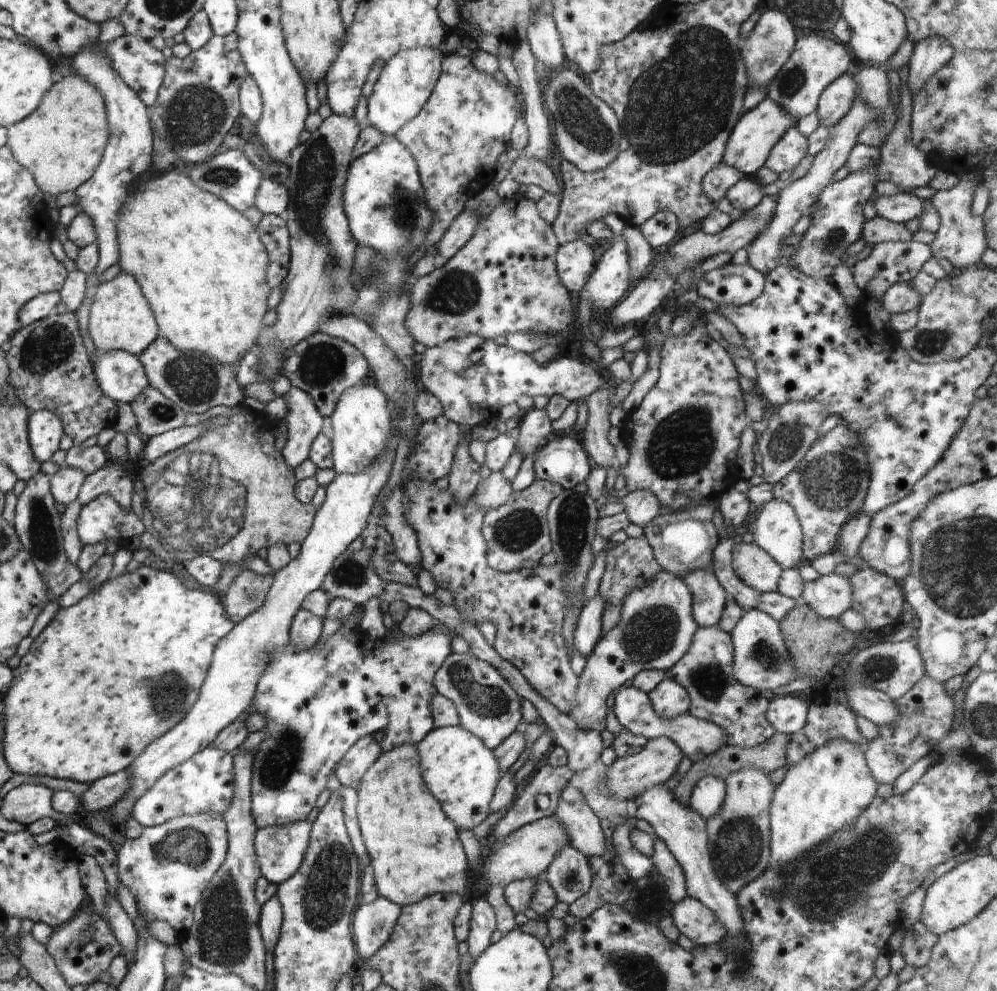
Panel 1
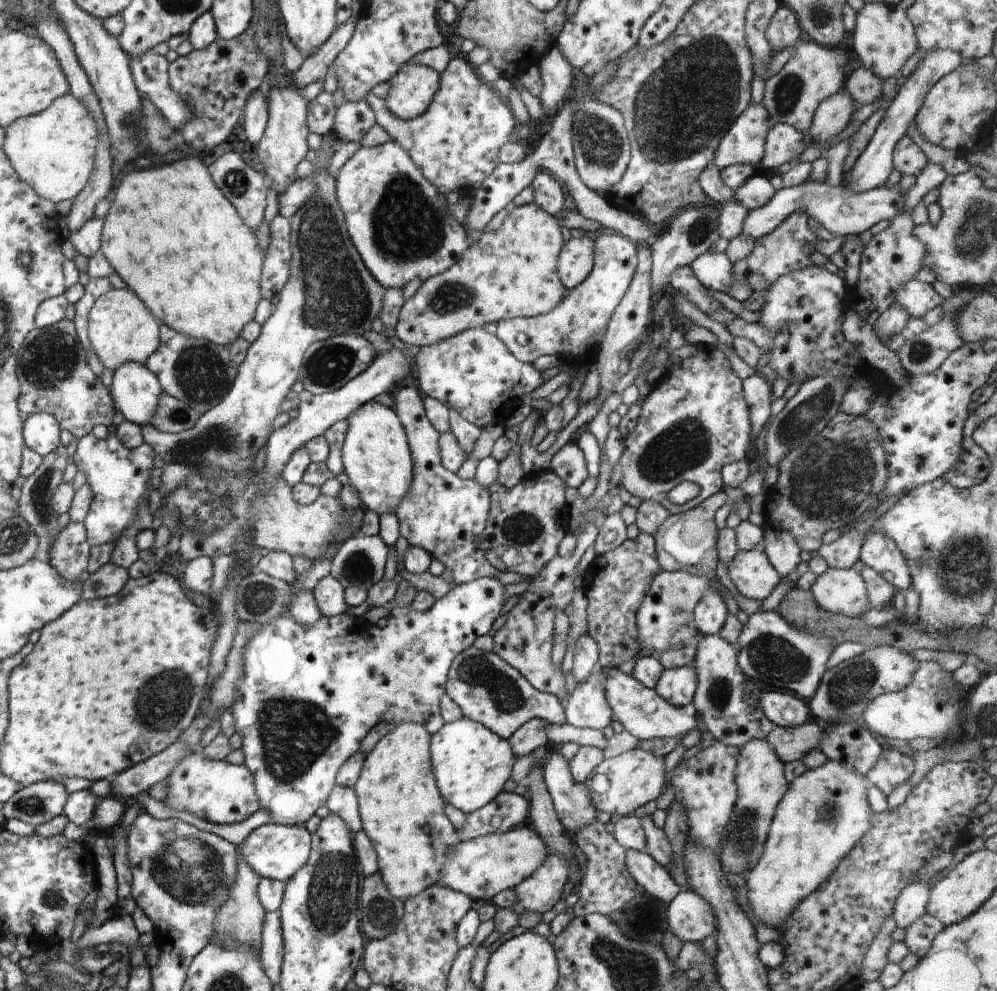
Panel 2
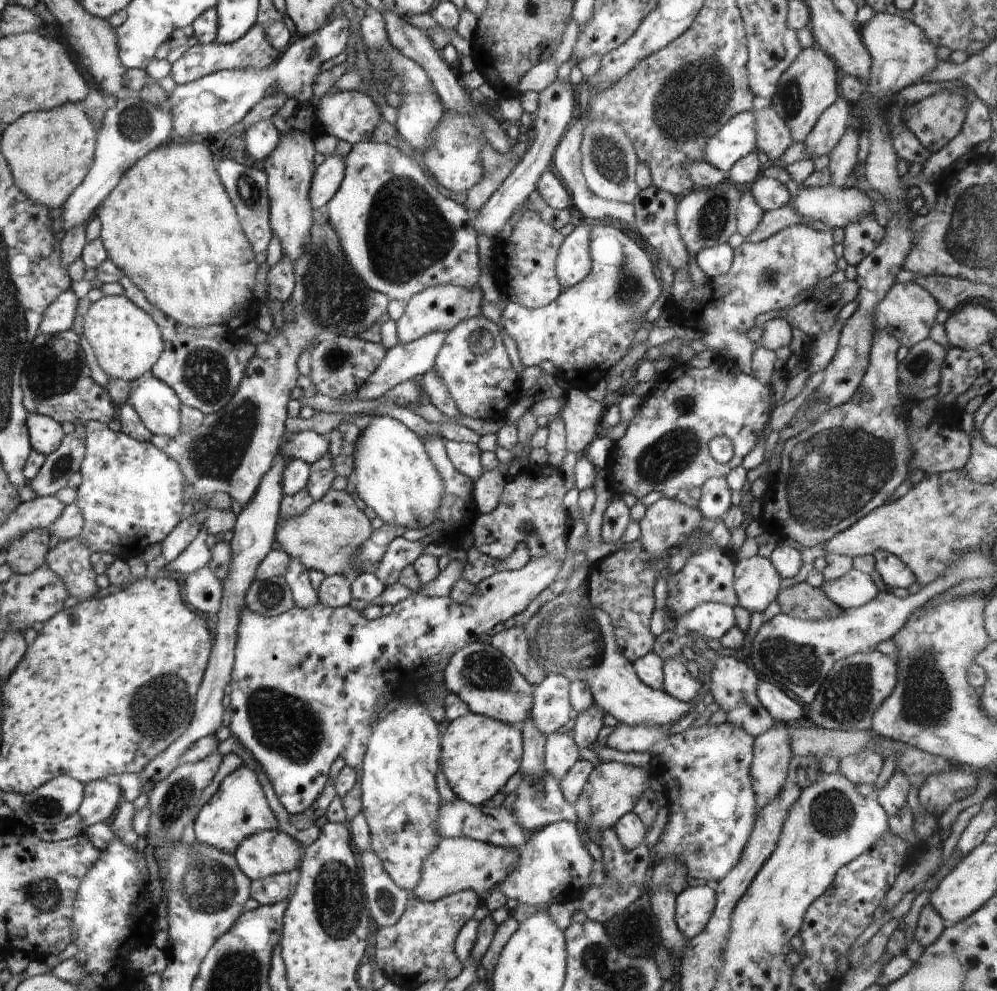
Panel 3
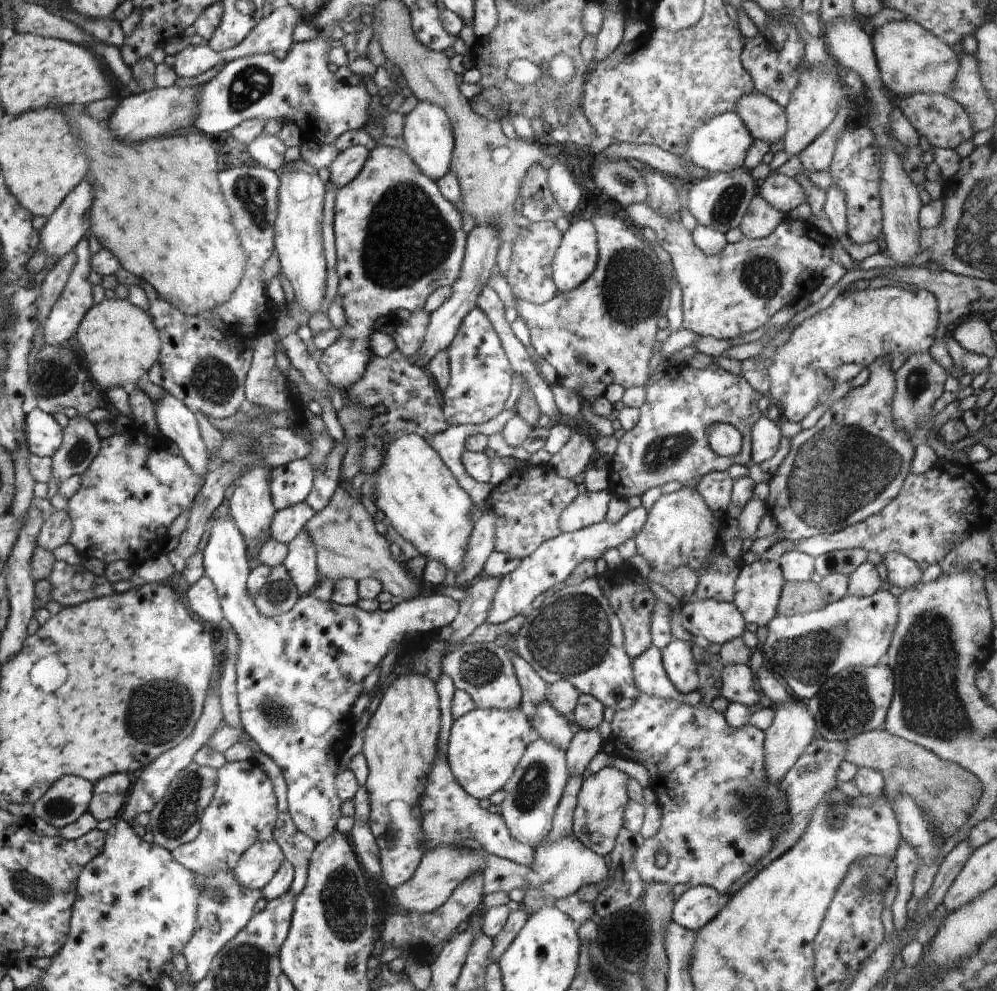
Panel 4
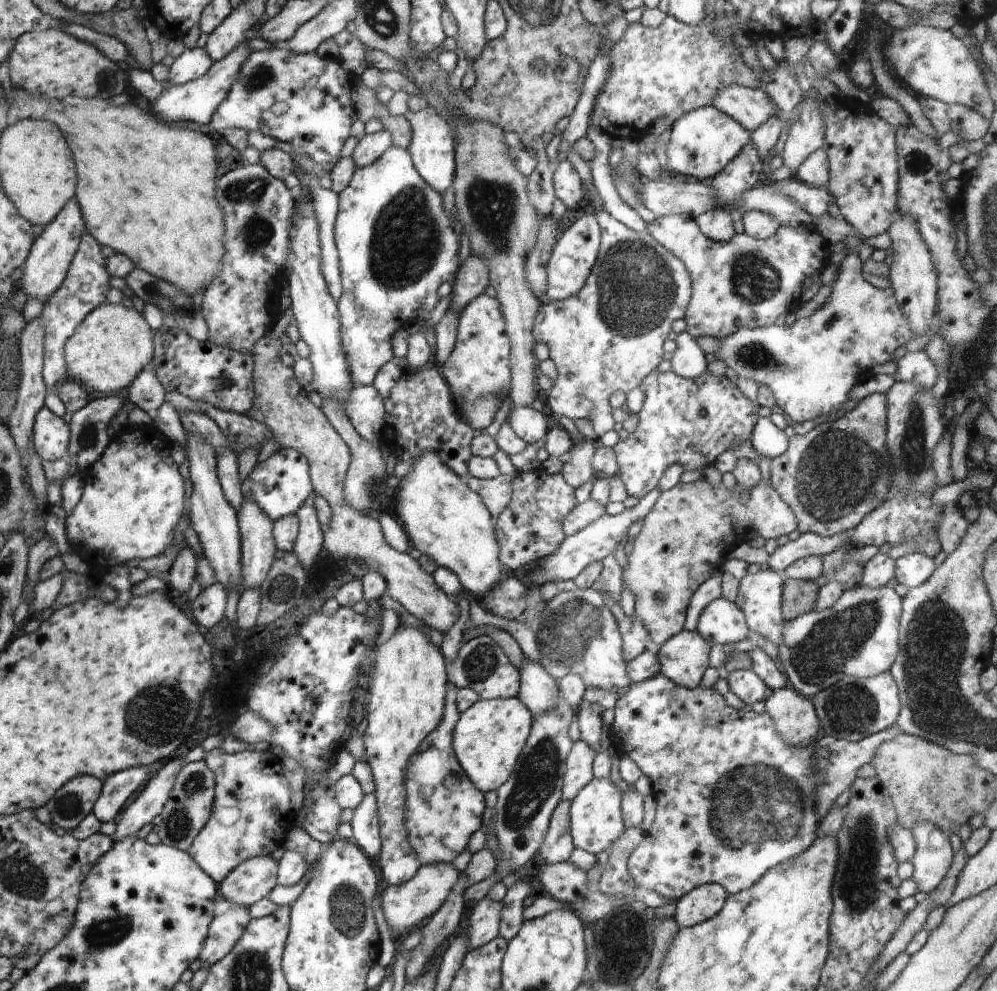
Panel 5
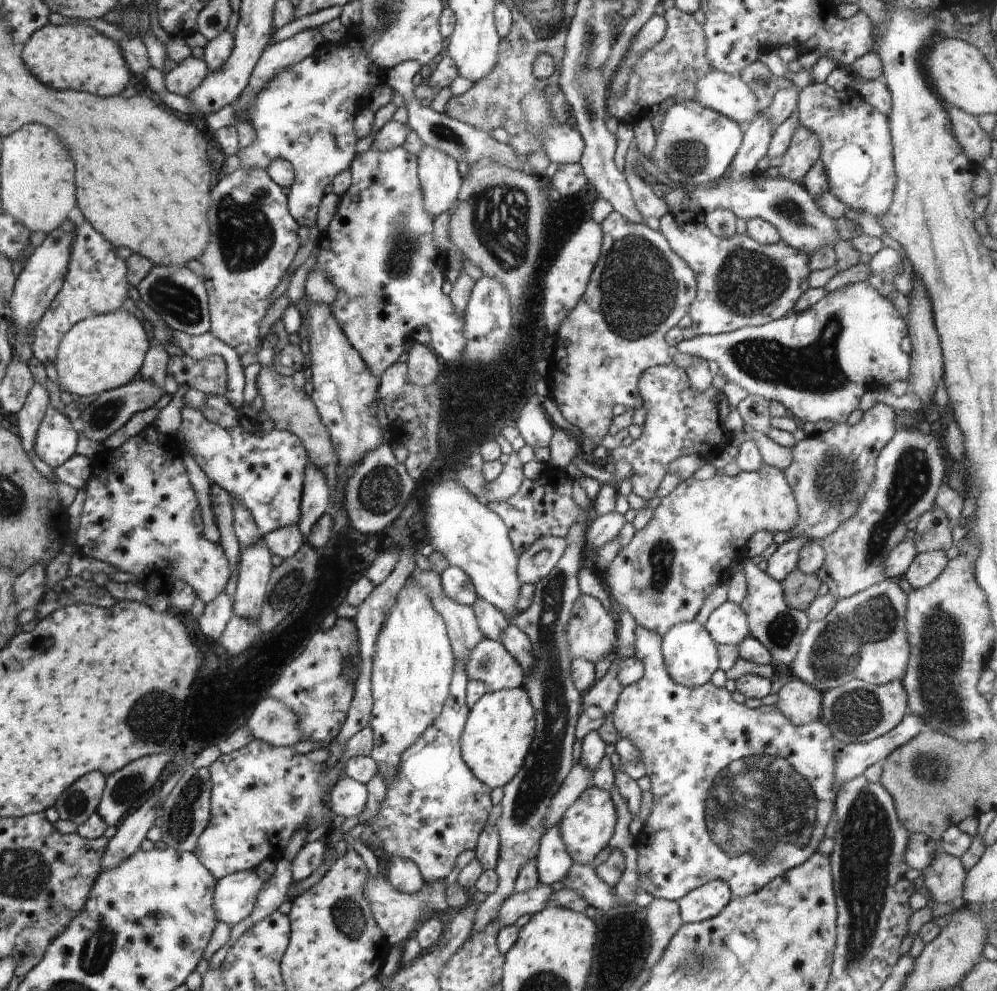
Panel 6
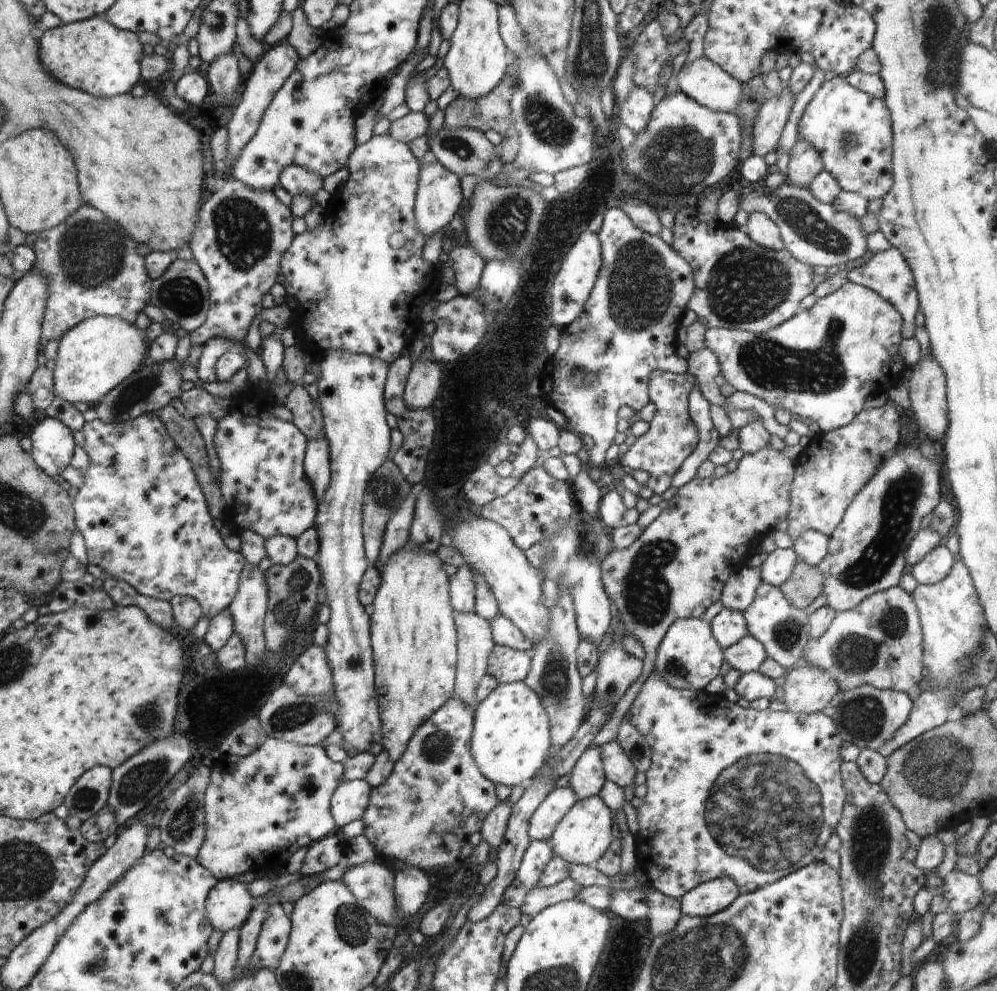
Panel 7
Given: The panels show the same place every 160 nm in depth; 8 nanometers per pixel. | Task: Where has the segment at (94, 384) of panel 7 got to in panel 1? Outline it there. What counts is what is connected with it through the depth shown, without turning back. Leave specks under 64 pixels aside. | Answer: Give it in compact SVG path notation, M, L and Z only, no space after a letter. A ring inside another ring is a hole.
M121 270L112 280L98 284L91 300L88 333L96 349L102 352L122 349L140 357L146 347L160 336L152 305L138 280L129 272Z

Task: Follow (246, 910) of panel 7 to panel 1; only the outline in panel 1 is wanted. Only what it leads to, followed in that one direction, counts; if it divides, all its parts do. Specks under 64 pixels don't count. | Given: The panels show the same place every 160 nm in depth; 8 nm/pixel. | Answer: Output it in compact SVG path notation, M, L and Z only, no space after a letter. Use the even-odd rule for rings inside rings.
M308 819L294 821L292 824L271 826L258 829L254 844L261 876L268 882L279 885L298 870L304 853L308 848L311 835L311 823Z

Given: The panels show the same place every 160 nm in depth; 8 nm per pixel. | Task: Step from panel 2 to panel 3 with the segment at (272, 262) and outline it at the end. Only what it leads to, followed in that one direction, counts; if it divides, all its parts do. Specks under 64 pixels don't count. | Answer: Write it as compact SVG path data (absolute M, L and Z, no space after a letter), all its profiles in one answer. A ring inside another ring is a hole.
M282 255L280 260L270 267L267 272L269 302L280 300L285 303L289 300L295 287L293 262L288 255Z

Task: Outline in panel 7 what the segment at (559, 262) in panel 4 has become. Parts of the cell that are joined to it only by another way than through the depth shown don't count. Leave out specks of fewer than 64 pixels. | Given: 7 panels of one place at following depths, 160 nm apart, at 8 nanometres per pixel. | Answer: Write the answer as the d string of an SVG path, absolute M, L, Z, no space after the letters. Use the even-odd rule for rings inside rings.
M586 230L580 234L576 244L568 250L558 274L554 280L551 297L551 316L553 326L564 329L584 311L586 302L590 298L592 290L598 278L598 272L602 268L602 250L597 234Z

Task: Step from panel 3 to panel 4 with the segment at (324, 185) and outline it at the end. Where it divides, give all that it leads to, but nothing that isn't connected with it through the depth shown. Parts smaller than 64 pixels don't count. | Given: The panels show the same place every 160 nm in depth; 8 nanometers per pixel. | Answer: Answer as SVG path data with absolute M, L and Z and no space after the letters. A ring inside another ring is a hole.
M354 145L345 151L340 151L329 165L331 182L336 188L346 186L362 170L366 162L369 148L362 145Z

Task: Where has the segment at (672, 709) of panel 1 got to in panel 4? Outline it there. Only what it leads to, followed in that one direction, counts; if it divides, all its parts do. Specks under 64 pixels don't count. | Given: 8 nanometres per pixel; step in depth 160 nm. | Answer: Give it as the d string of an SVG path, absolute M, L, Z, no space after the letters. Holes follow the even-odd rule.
M674 638L661 650L666 674L674 688L683 695L699 690L700 673L692 657L691 643Z

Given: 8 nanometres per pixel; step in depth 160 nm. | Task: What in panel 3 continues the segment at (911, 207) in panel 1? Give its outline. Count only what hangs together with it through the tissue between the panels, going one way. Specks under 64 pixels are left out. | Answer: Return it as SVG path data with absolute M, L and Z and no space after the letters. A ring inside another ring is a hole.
M800 185L797 194L790 197L790 206L794 212L802 217L804 222L824 222L831 230L835 228L845 228L847 224L858 222L868 215L872 210L873 201L856 187L838 188L834 185L824 185L819 187L807 187Z

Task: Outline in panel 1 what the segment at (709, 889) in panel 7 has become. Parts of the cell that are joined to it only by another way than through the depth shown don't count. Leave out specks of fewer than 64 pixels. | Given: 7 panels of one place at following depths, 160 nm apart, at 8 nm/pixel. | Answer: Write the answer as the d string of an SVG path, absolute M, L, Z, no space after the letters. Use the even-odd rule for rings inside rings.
M690 896L673 905L670 915L680 934L687 936L698 947L717 945L727 936L727 928L712 909Z

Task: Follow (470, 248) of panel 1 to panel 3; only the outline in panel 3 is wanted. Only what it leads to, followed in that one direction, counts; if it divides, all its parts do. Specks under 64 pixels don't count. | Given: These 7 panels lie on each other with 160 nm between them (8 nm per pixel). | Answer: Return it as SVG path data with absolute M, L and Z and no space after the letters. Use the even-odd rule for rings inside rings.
M522 209L520 219L514 224L511 236L508 238L508 246L516 246L516 258L510 260L510 272L512 272L512 296L510 298L500 293L500 301L504 304L516 303L517 305L537 309L553 300L556 300L563 291L559 283L555 266L558 251L563 241L562 234L552 228L542 217L534 212L534 209ZM452 283L428 287L415 294L406 304L405 310L395 322L400 343L411 343L437 331L447 333L464 319L482 314L481 310L488 302L484 299L481 287L464 288Z

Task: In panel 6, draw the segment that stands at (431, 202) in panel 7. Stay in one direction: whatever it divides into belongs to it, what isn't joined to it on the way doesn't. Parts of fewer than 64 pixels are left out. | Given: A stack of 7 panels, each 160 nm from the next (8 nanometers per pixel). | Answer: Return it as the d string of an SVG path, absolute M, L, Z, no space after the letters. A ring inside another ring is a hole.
M423 146L417 158L417 174L426 214L435 219L450 210L462 185L456 160L436 148Z

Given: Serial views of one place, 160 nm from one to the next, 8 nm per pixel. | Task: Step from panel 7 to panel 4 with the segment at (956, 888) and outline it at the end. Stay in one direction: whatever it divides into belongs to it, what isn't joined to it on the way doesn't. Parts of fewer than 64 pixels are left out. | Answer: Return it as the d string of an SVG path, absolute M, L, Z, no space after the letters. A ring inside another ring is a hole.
M900 793L891 806L898 819L901 838L911 844L919 854L921 863L914 877L913 896L922 901L932 886L943 859L940 856L942 845L933 841L933 833L914 799L906 793Z

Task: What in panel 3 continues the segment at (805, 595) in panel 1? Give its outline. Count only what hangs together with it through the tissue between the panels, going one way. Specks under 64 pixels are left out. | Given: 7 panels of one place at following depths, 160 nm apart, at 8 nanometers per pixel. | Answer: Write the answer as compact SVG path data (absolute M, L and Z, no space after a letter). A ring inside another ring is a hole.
M854 568L836 580L824 582L820 588L841 610L860 608L879 593L869 574Z

